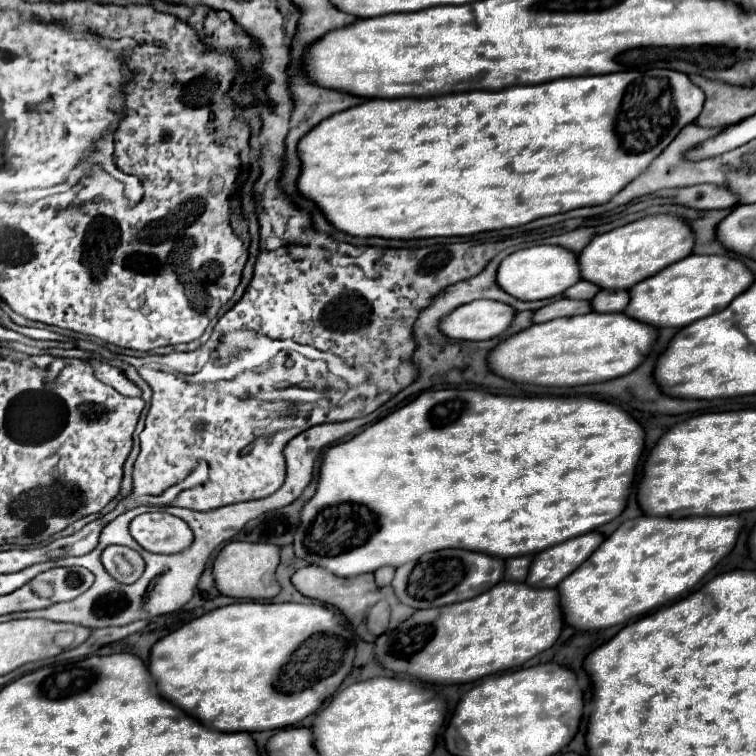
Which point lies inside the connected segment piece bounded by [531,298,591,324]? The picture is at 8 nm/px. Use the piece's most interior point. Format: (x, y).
(563, 307)

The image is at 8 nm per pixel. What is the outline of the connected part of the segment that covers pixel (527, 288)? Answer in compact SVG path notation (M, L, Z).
M531 246L509 254L497 268L497 284L519 300L545 300L561 296L567 288L581 280L577 254L561 246Z

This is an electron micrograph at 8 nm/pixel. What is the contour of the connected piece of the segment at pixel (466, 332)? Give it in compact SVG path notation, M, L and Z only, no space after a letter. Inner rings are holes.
M473 300L441 318L441 332L453 340L489 340L505 332L515 310L495 300Z

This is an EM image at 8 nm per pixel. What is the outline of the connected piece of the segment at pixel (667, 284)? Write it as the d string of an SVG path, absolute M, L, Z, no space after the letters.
M691 254L673 266L667 266L661 270L661 274L655 274L653 278L645 278L645 282L631 286L631 300L623 314L629 314L629 318L647 322L655 328L683 328L699 318L725 310L725 306L729 306L729 302L737 294L745 292L753 282L755 278L751 270L737 258Z

